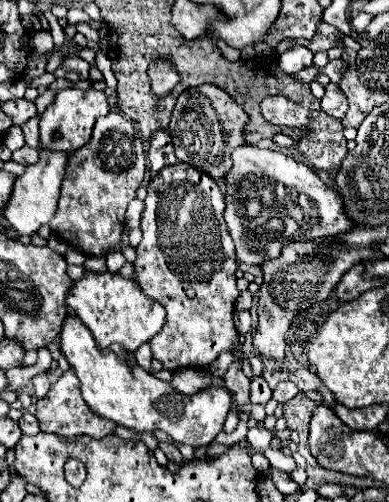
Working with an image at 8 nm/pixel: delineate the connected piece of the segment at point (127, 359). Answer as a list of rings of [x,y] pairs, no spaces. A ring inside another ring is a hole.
[[[66,315],[62,323],[60,349],[80,379],[84,401],[96,415],[134,431],[152,433],[154,429],[162,429],[176,443],[190,445],[194,449],[208,445],[222,431],[232,403],[228,387],[206,387],[194,395],[182,395],[172,389],[170,383],[164,383],[144,371],[134,361],[134,353],[126,353],[120,345],[110,345],[110,349],[104,351],[98,349],[90,329],[86,329],[76,315]]]

